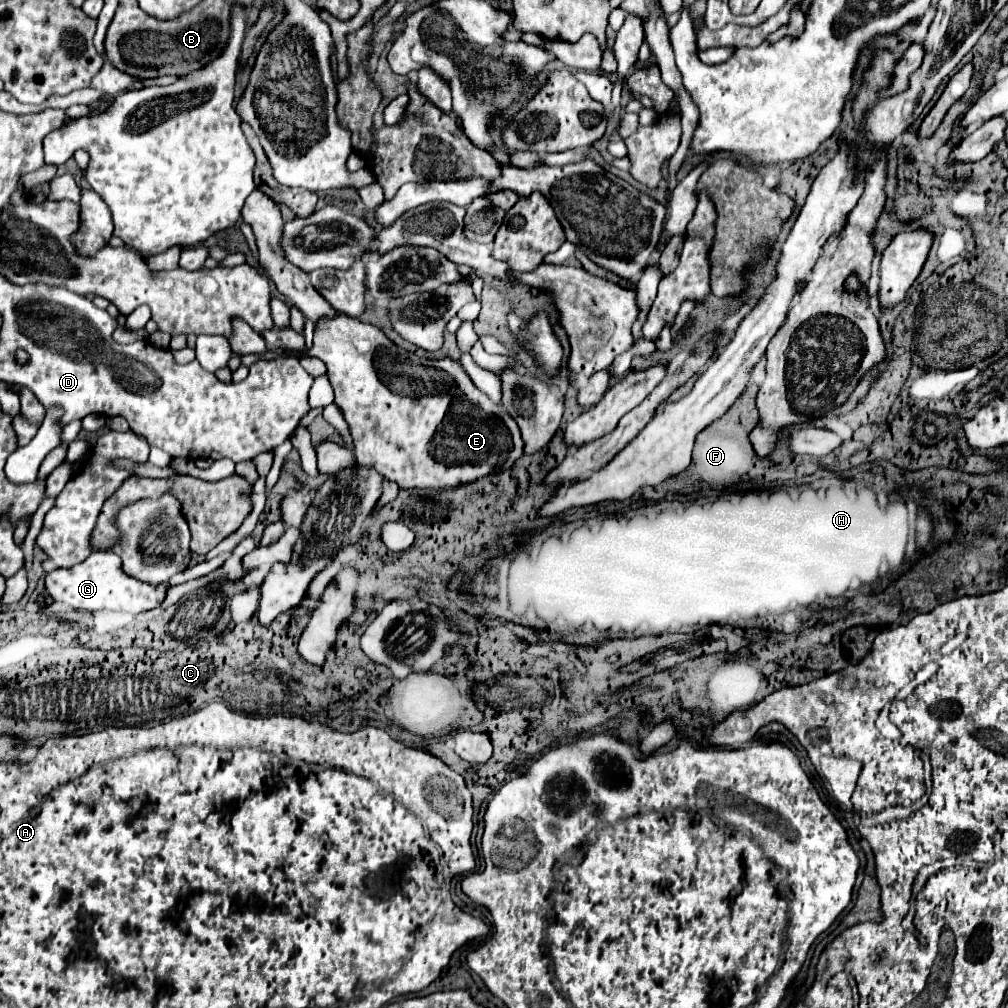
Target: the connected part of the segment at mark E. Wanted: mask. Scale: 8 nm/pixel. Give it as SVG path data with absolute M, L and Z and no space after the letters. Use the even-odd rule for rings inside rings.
M348 314L320 318L314 328L312 348L302 350L299 355L318 358L326 364L326 376L334 388L334 402L340 406L352 434L356 460L374 466L402 488L454 488L492 472L502 472L522 456L524 442L516 422L512 418L508 422L508 412L500 410L498 404L480 392L462 366L450 358L418 358L390 342L380 328L364 324Z

